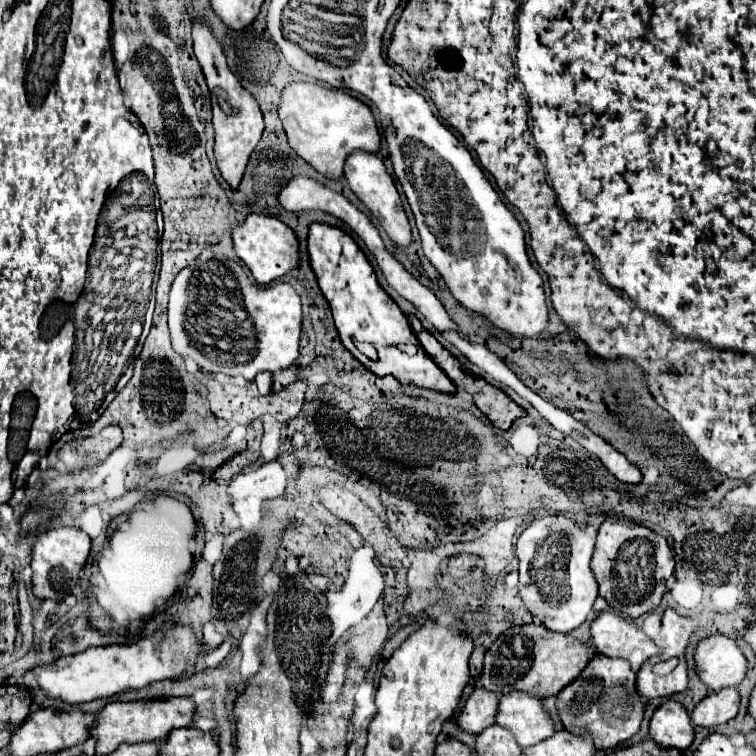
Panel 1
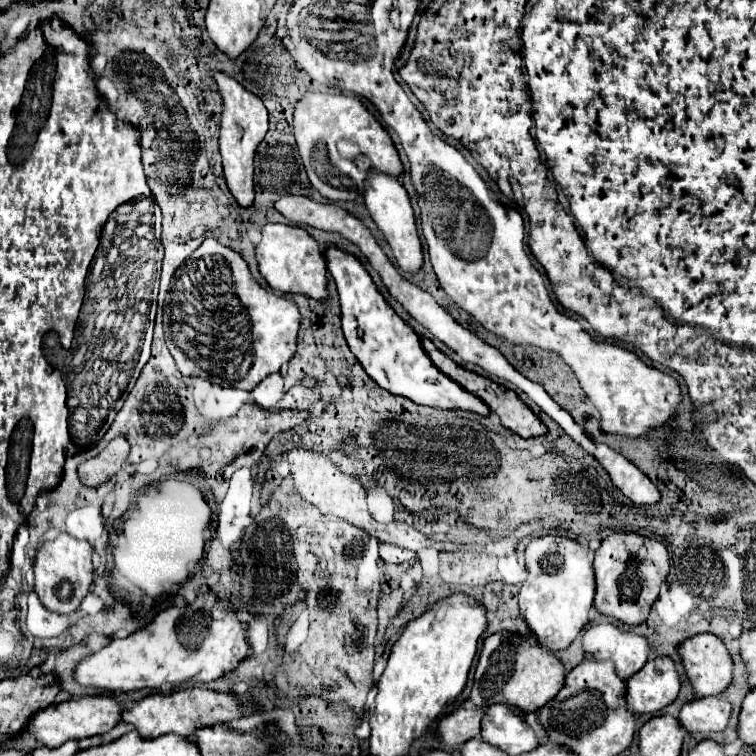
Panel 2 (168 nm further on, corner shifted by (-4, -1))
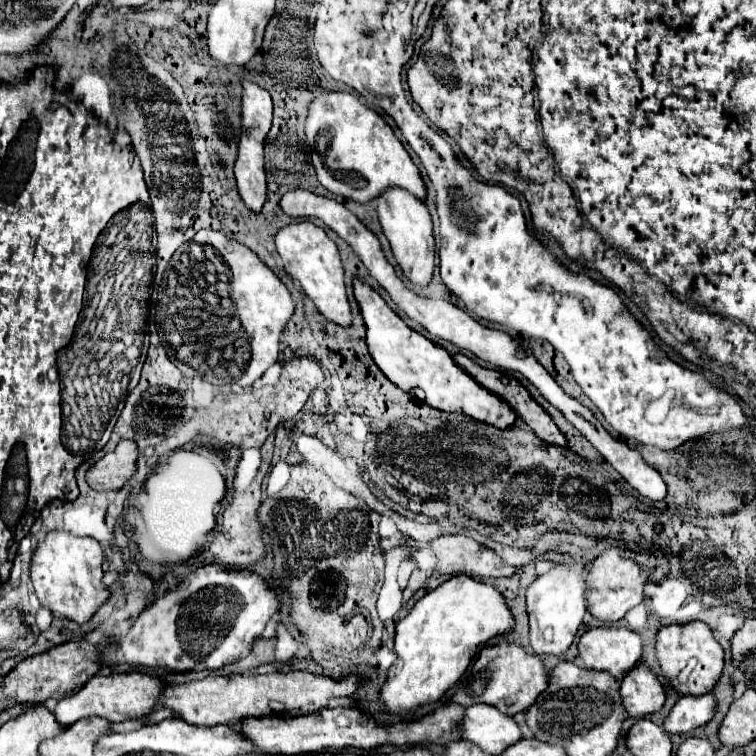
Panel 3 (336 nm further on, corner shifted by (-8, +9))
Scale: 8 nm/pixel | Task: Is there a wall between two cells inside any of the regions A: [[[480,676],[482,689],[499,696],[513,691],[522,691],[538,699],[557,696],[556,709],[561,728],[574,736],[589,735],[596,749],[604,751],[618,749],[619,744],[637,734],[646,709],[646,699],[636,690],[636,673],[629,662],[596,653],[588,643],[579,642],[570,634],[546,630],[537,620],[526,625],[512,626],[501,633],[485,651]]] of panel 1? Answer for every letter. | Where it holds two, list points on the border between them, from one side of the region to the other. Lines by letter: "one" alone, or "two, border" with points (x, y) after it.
A: two, border (595, 652), (577, 676), (567, 683), (556, 695)

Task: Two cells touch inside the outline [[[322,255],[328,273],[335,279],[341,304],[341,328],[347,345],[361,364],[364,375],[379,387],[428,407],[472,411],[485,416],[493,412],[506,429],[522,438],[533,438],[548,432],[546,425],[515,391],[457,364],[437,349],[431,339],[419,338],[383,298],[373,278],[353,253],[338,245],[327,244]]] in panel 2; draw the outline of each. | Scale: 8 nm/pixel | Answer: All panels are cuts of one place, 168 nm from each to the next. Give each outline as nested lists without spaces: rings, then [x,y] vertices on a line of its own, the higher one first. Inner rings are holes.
[[[327,244],[322,255],[331,273],[339,303],[341,328],[354,358],[361,364],[364,375],[389,393],[411,399],[413,403],[438,409],[472,411],[487,416],[490,407],[479,397],[462,389],[457,382],[437,369],[423,350],[418,334],[393,310],[377,289],[363,263],[338,245]]]
[[[420,337],[423,350],[427,352],[431,361],[436,365],[437,369],[453,379],[453,381],[457,382],[458,385],[462,389],[469,391],[472,395],[479,397],[479,399],[483,400],[485,405],[490,407],[490,412],[493,412],[499,416],[499,420],[501,423],[509,429],[516,433],[516,435],[520,435],[522,438],[533,438],[536,436],[544,435],[548,432],[548,429],[544,423],[541,422],[541,419],[531,411],[528,405],[519,399],[518,395],[515,391],[506,389],[497,383],[491,381],[487,377],[483,377],[482,375],[478,375],[475,372],[471,372],[470,370],[466,369],[465,366],[461,366],[457,364],[453,359],[447,357],[443,351],[440,351],[435,347],[435,343],[431,341],[431,339],[427,339],[427,337]]]

